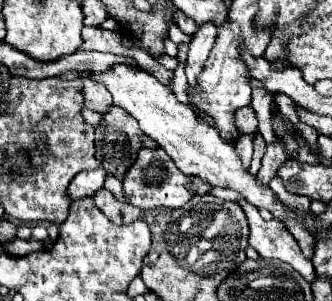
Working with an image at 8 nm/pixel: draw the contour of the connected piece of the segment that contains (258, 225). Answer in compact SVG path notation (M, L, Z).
M240 201L240 207L244 209L248 223L250 223L250 239L248 243L258 251L264 259L278 259L294 267L306 281L314 283L314 265L310 259L306 259L296 243L296 239L288 233L284 225L278 225L278 221L264 221L254 205L248 201Z

